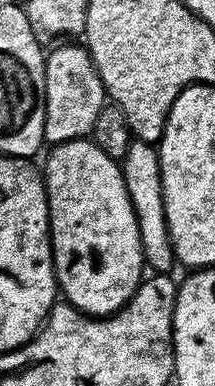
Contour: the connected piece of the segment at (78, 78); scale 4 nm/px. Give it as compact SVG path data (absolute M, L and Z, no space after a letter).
M63 42L45 56L45 126L43 138L48 145L90 137L93 122L105 103L103 83L86 47L79 42Z

